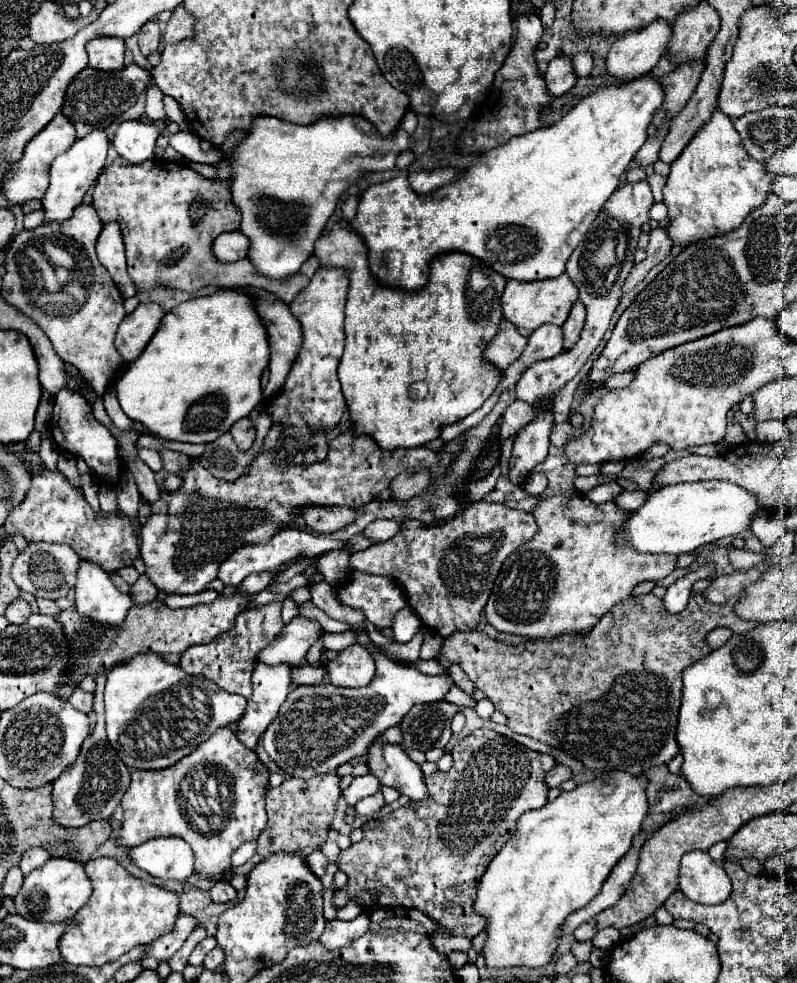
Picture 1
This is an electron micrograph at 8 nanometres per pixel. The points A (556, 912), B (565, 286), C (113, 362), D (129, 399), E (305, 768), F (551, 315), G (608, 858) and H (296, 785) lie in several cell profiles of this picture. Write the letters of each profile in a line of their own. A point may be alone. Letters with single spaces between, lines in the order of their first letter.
A G
B F
C
D
E
H

